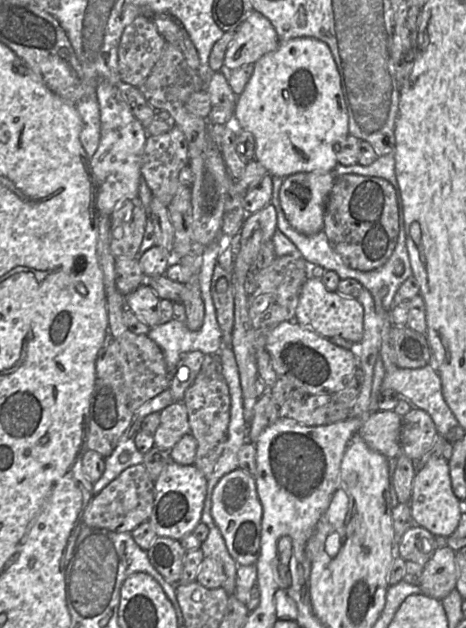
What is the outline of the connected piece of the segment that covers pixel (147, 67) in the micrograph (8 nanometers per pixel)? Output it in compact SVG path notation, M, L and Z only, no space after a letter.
M137 16L125 27L118 46L118 66L122 86L139 87L160 59L166 40L153 20Z

